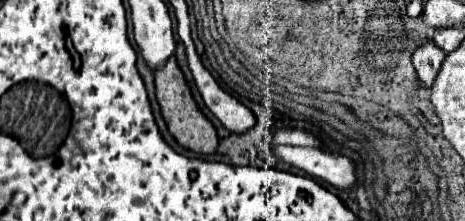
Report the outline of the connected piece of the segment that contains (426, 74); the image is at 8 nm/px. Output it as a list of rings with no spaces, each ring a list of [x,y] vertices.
[[[433,40],[421,44],[415,52],[413,52],[413,66],[417,70],[419,80],[423,82],[423,86],[431,86],[439,68],[441,68],[441,60],[445,58],[445,52],[441,48],[435,46]]]

